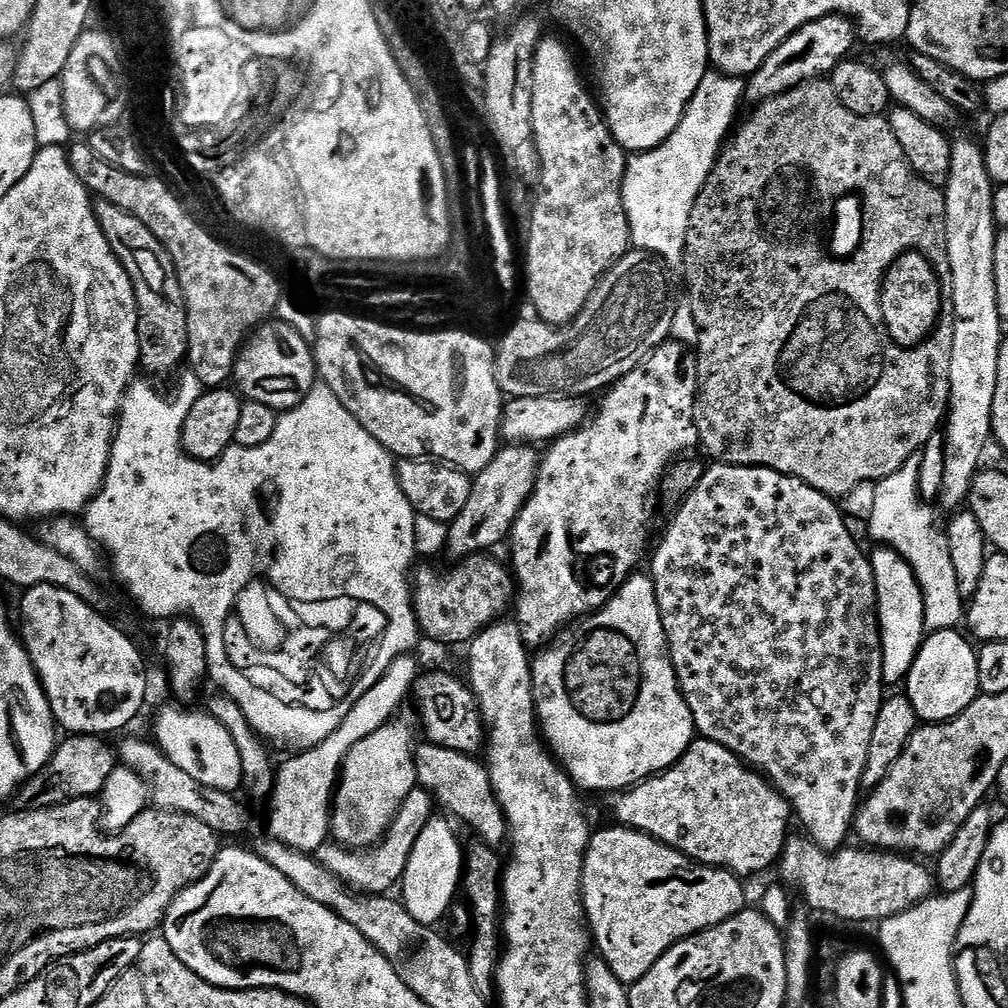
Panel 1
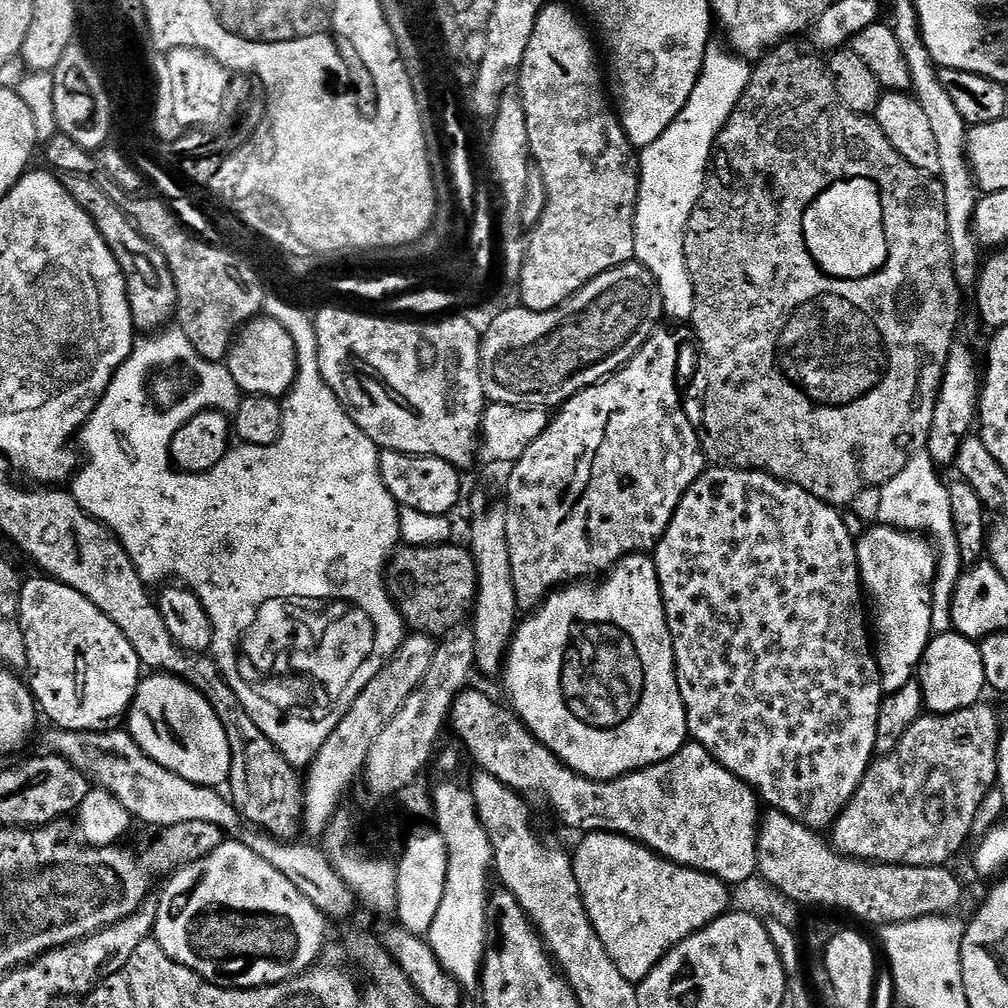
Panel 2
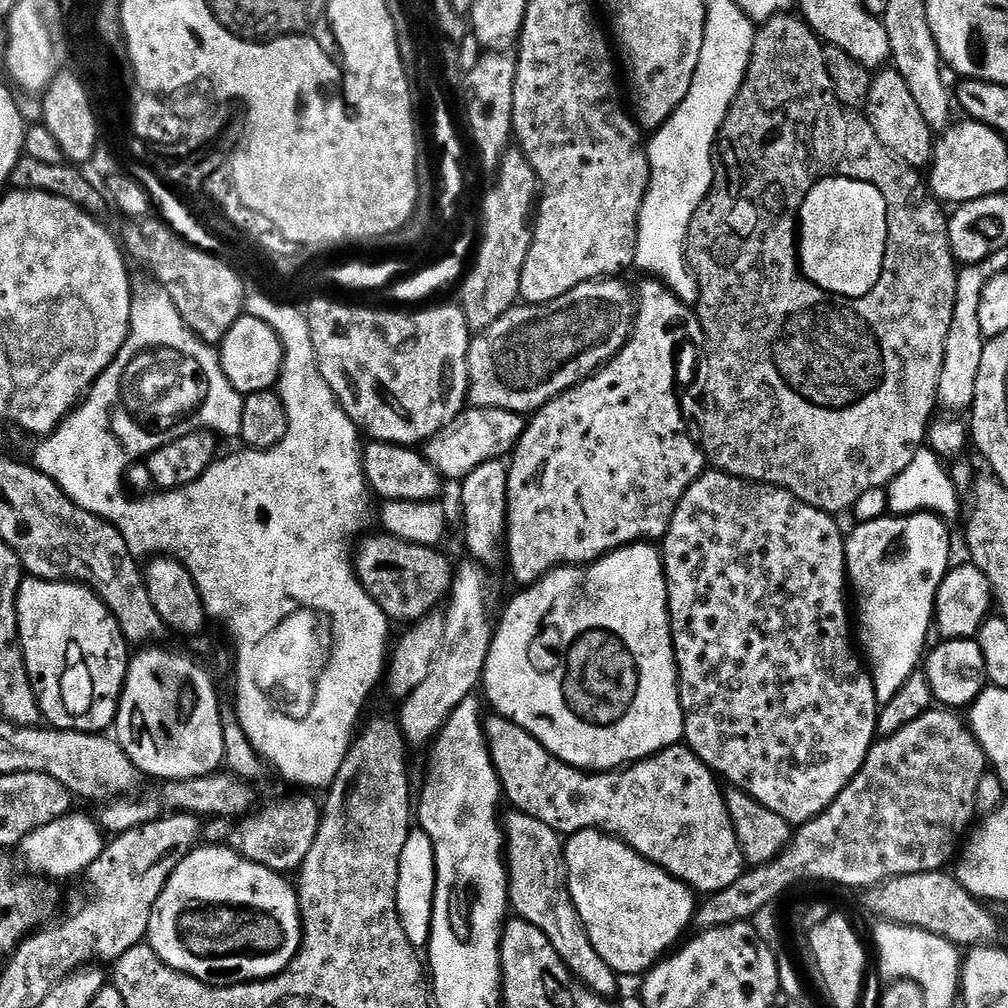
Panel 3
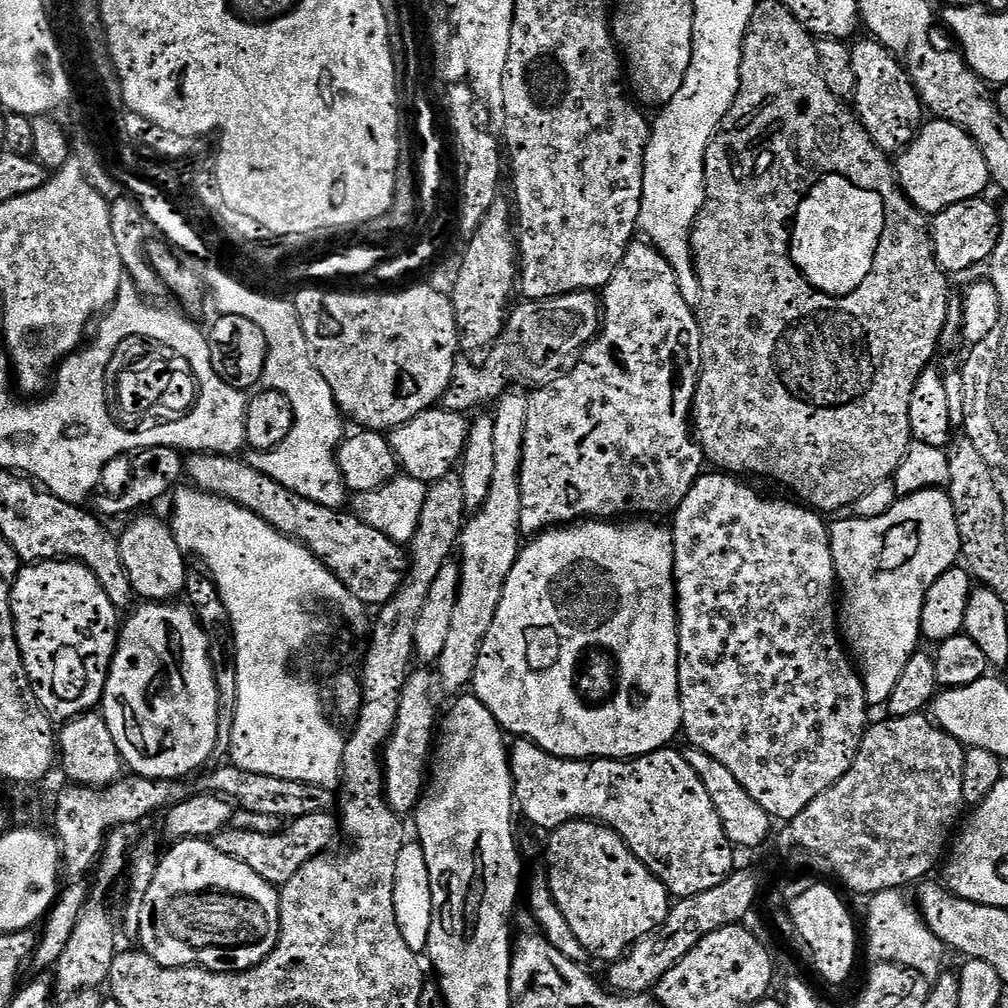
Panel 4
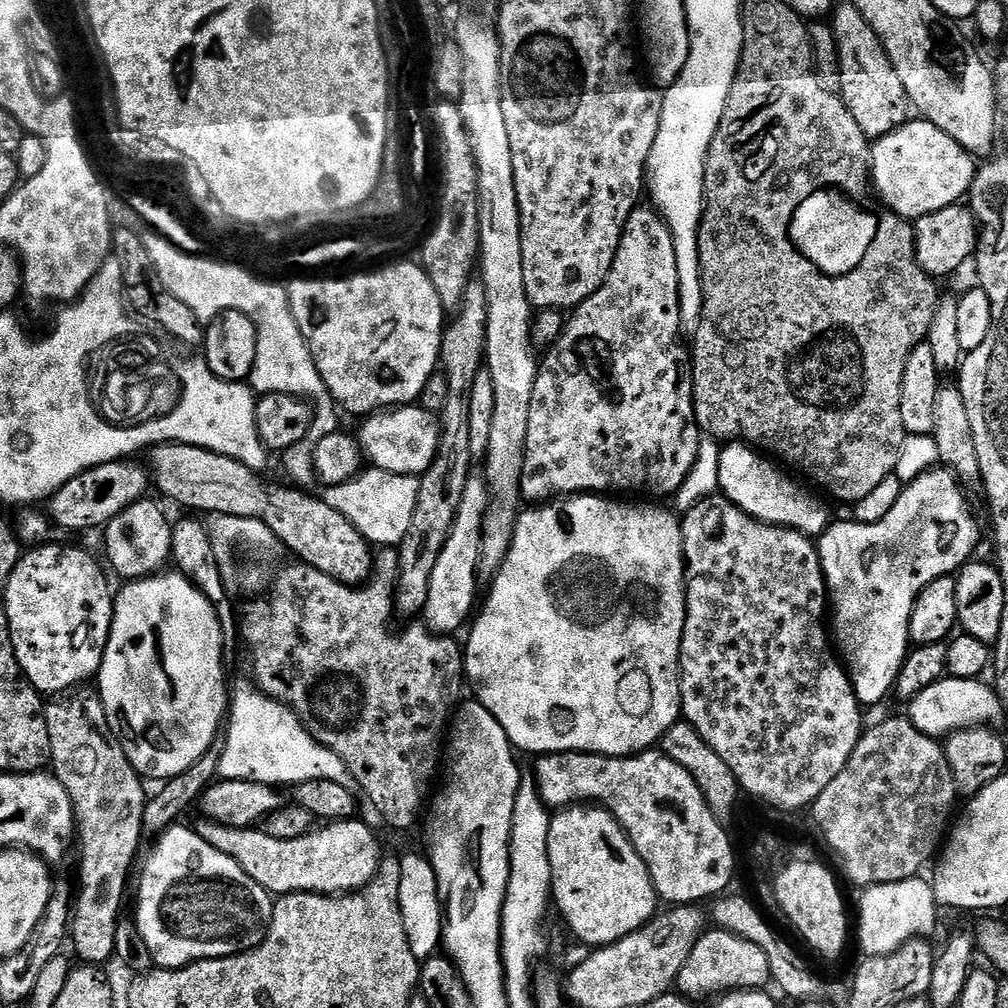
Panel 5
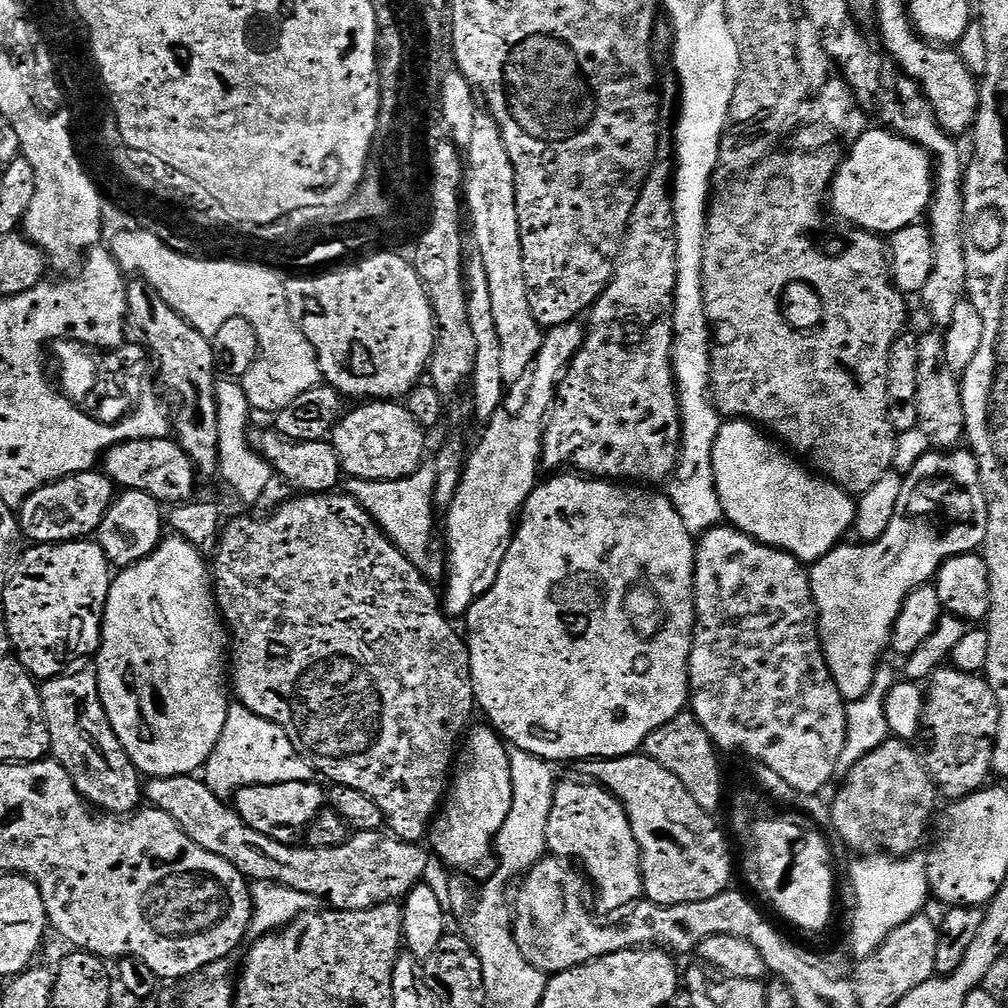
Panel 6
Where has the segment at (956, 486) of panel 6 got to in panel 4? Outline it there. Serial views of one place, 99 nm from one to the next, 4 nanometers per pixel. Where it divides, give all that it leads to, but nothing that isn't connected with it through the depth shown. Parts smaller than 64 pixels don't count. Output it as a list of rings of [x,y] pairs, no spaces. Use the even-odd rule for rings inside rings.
[[[927,488],[897,499],[893,507],[880,517],[832,524],[830,535],[836,583],[842,597],[838,604],[838,627],[860,673],[860,681],[864,683],[869,705],[884,706],[890,694],[894,694],[894,686],[898,686],[898,678],[902,678],[906,662],[918,650],[919,644],[916,643],[921,643],[922,606],[930,586],[934,586],[934,582],[951,570],[962,556],[952,499],[947,491]]]

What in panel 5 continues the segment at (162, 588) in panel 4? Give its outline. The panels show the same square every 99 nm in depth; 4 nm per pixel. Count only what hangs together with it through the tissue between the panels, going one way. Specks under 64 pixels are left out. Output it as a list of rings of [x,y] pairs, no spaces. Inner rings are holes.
[[[145,498],[134,506],[122,510],[118,518],[107,524],[102,535],[104,552],[108,555],[113,570],[121,576],[121,581],[131,582],[157,575],[171,561],[172,524],[164,517],[163,510],[152,501],[152,498]]]

